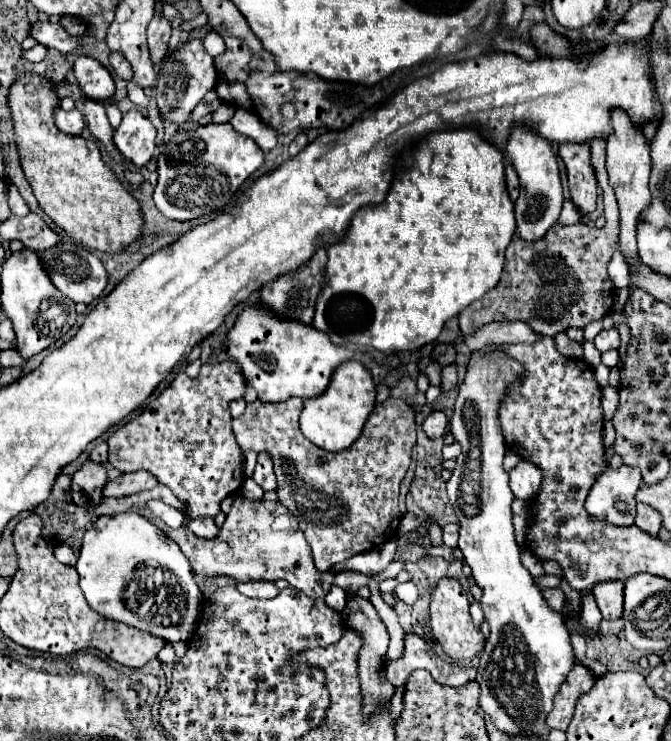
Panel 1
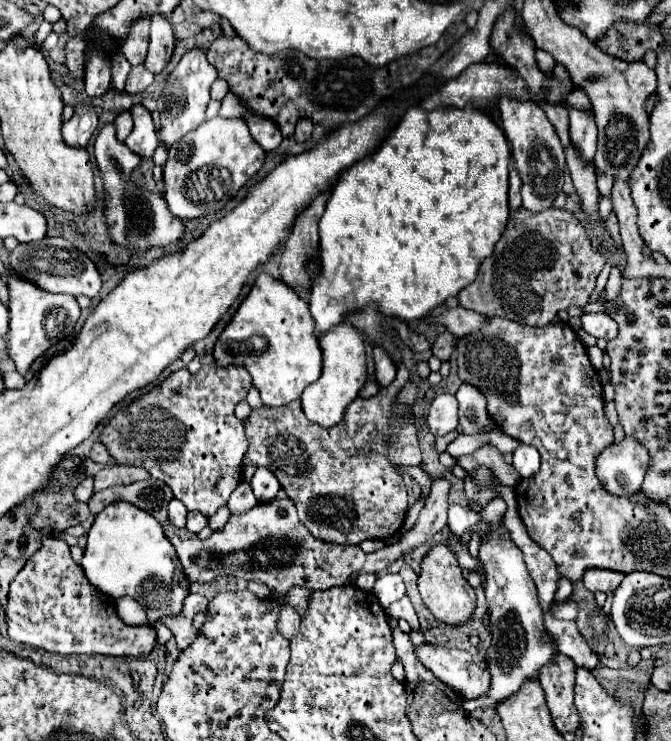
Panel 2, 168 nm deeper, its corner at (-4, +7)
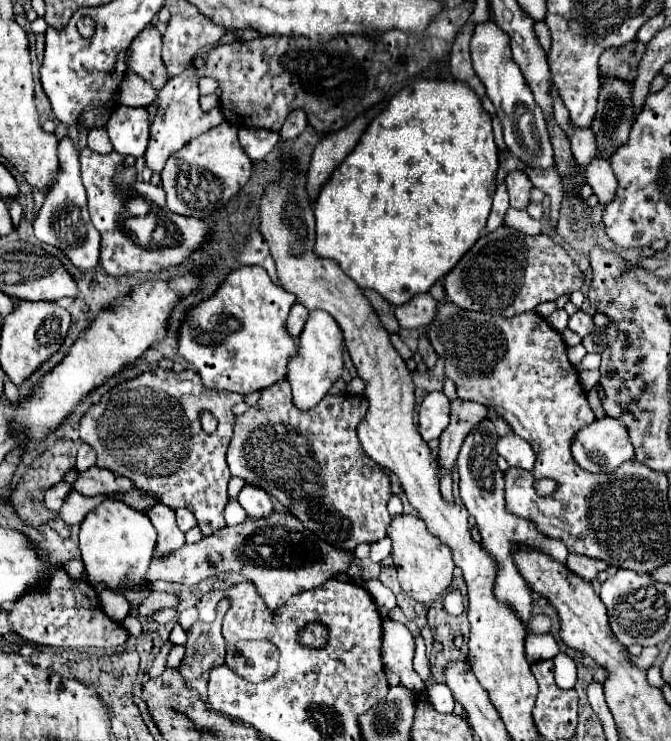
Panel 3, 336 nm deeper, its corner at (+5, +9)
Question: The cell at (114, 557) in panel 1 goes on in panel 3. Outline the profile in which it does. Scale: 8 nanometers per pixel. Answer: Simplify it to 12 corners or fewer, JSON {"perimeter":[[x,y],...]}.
{"perimeter":[[105,499],[81,523],[89,583],[139,589],[149,517]]}

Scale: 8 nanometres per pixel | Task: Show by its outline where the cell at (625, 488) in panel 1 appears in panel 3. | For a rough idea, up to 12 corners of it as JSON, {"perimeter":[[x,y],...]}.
{"perimeter":[[601,417],[571,443],[579,467],[611,473],[633,459],[623,421]]}

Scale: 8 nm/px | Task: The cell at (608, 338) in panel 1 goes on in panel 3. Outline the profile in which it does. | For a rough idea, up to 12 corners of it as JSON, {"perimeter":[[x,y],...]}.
{"perimeter":[[585,311],[569,317],[567,325],[579,337],[595,329],[593,319]]}

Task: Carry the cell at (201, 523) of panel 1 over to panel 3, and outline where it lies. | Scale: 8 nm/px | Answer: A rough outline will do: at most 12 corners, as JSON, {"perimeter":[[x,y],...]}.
{"perimeter":[[177,509],[177,527],[183,533],[197,525],[189,509]]}

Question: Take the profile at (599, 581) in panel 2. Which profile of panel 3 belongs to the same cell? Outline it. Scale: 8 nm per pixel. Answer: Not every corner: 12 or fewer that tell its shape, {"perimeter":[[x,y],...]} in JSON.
{"perimeter":[[569,553],[565,565],[585,581],[595,579],[605,561]]}

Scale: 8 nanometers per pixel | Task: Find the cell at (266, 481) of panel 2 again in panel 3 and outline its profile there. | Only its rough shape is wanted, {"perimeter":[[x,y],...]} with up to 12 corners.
{"perimeter":[[245,485],[239,505],[253,519],[269,517],[273,505],[263,489]]}

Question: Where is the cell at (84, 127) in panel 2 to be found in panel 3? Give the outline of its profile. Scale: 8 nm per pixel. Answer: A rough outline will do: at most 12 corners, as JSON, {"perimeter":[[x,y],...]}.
{"perimeter":[[59,141],[57,175],[33,221],[79,271],[99,265],[79,157]]}

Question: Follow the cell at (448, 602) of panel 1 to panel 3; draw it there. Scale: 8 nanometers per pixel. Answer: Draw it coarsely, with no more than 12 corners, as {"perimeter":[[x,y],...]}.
{"perimeter":[[423,519],[387,527],[399,583],[429,603],[451,589],[451,549]]}

